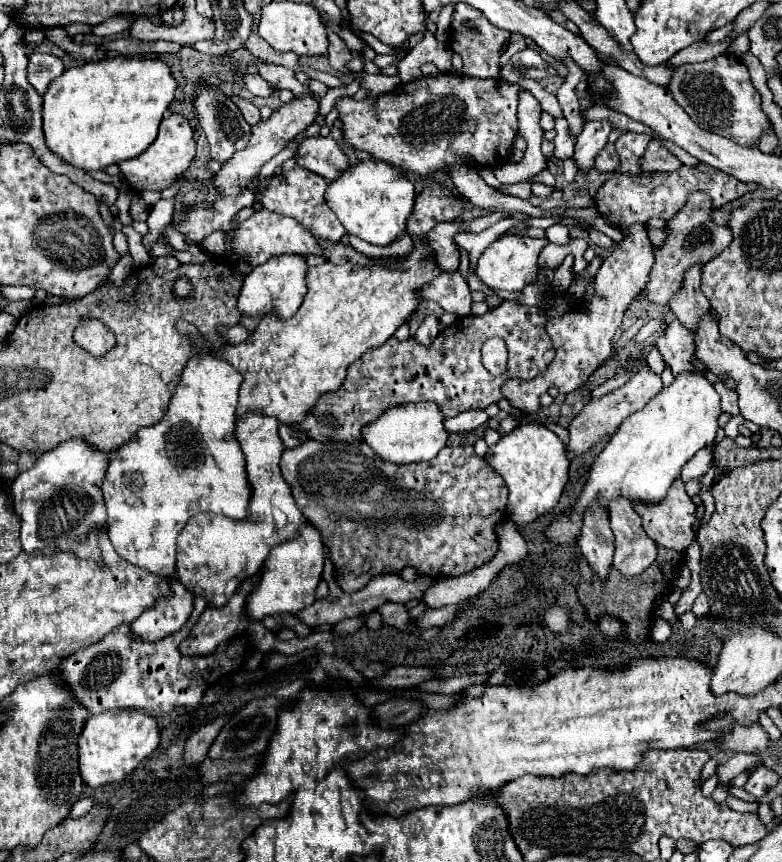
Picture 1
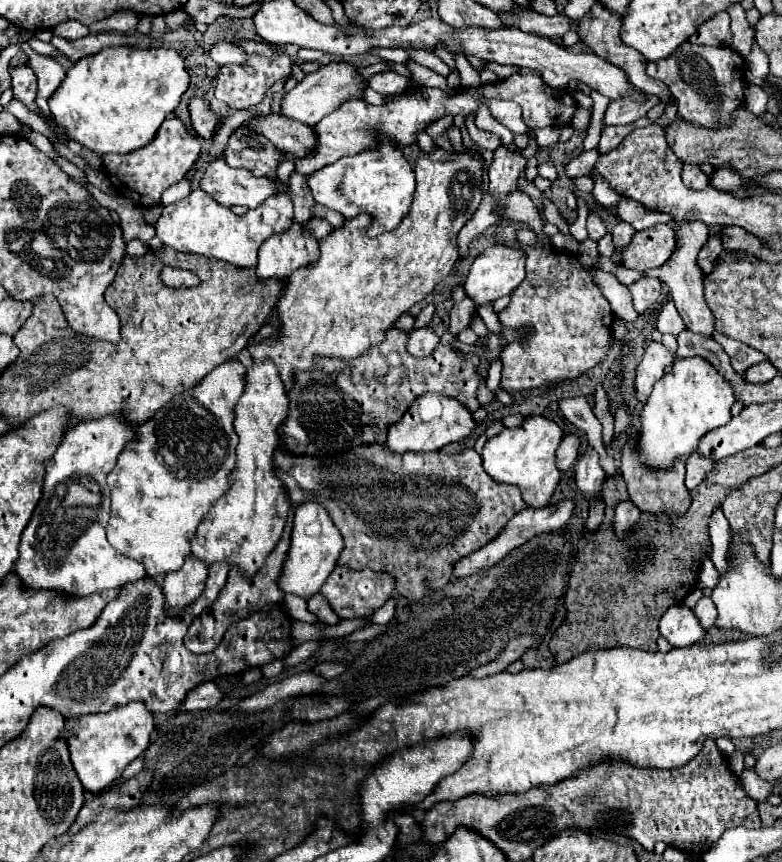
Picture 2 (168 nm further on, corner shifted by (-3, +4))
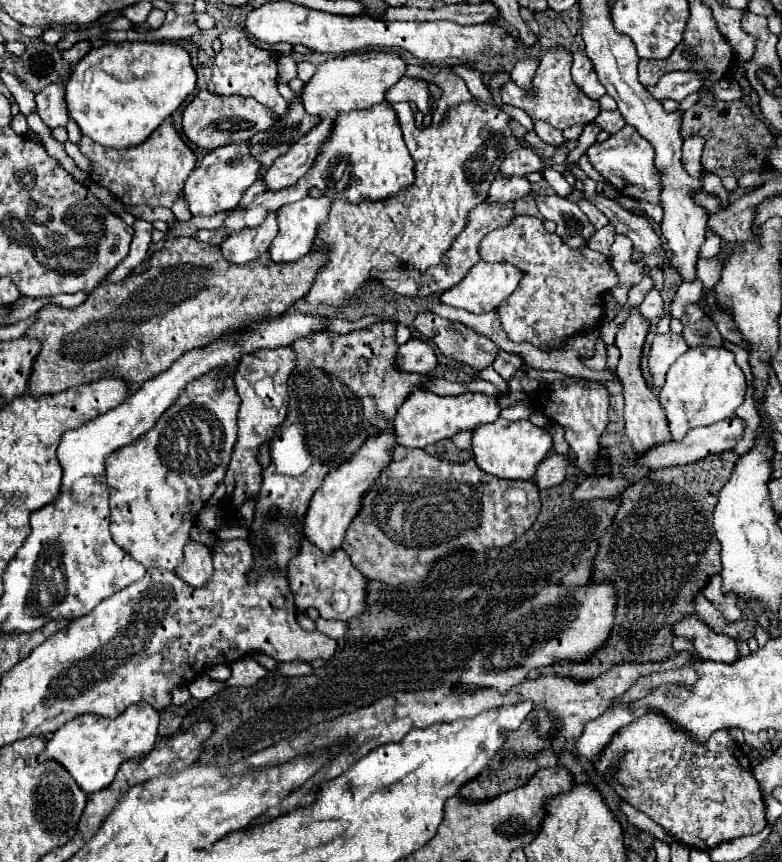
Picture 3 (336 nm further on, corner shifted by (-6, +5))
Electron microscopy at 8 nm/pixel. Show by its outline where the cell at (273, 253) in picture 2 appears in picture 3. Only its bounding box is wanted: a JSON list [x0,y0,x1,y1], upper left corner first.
[269,197,329,263]

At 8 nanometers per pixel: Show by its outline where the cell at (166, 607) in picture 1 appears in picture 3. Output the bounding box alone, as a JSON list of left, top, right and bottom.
[175,541,213,589]

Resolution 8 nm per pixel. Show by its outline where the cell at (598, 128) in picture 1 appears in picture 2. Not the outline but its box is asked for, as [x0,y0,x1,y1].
[604,94,660,126]

